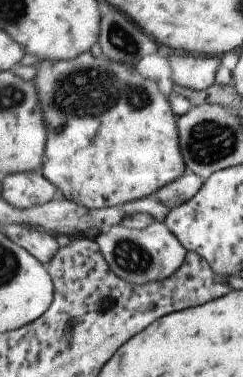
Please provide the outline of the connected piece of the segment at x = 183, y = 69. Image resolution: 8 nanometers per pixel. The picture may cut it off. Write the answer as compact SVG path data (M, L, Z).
M172 55L167 60L174 83L196 92L203 92L216 84L218 70L222 67L222 58L216 56Z

